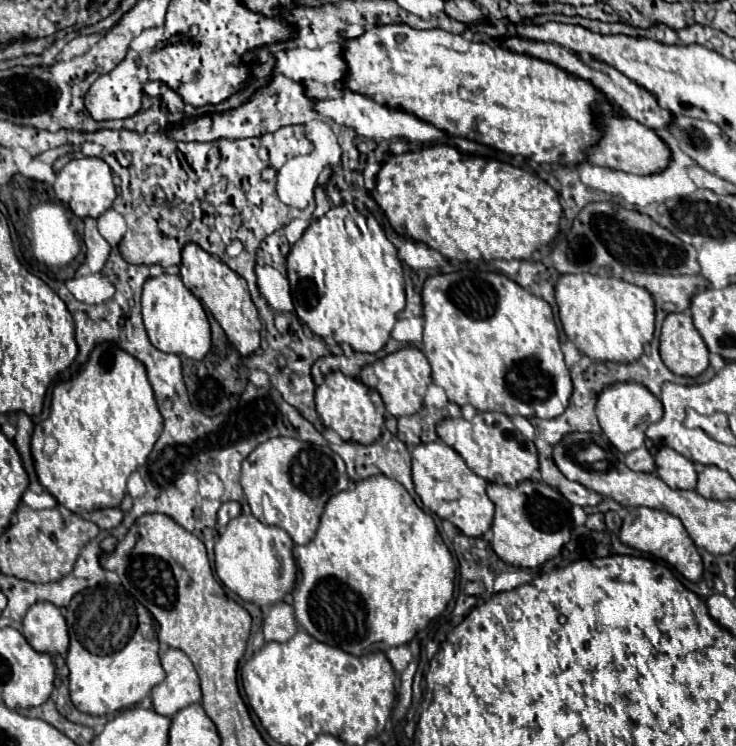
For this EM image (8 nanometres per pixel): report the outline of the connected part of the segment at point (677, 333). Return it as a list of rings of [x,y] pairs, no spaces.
[[[670,313],[664,319],[660,355],[664,365],[676,375],[698,377],[710,365],[708,347],[686,313]]]

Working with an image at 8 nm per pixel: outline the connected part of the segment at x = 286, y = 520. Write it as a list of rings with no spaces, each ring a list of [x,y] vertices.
[[[274,437],[266,443],[260,443],[244,459],[240,483],[256,519],[260,519],[262,495],[268,495],[272,507],[278,509],[278,513],[282,515],[276,525],[282,527],[296,545],[304,545],[312,541],[326,501],[332,495],[346,491],[350,479],[346,475],[342,457],[330,447],[318,447],[290,437]]]

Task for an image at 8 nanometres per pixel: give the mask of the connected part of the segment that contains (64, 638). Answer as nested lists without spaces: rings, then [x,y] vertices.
[[[36,603],[28,609],[22,621],[22,635],[30,647],[48,655],[66,655],[68,651],[68,627],[60,609],[52,603]]]

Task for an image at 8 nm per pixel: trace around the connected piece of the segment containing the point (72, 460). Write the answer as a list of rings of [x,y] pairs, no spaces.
[[[100,343],[74,379],[54,387],[50,417],[40,423],[40,429],[36,425],[33,431],[30,447],[38,481],[58,505],[76,515],[86,515],[100,507],[118,507],[126,495],[128,477],[146,463],[160,433],[162,415],[156,407],[144,365],[114,343]]]

